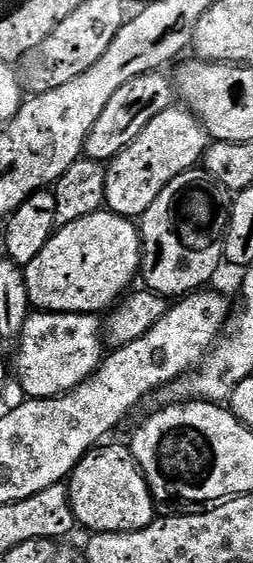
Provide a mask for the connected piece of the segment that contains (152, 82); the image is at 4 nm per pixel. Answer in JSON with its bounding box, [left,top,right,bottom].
[84,71,175,163]

